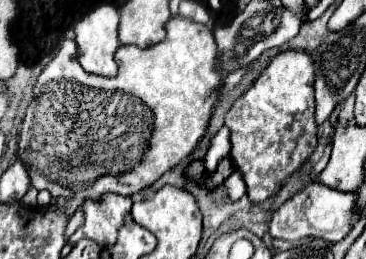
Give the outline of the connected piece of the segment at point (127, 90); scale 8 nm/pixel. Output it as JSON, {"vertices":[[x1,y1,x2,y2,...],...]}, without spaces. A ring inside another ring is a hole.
{"vertices":[[172,17,166,25,166,39,140,49,134,45,122,45,116,51,116,63,118,63,118,75,116,77,102,77,102,75,92,75,88,71,84,71,76,59,76,43,72,39,64,41,64,67,56,67,54,71,54,81,46,81,46,85,42,85,40,91,36,91,36,107,28,107,24,123,22,123,22,133,20,133,20,141,18,141,18,157,24,161,28,169,28,175,32,179,32,185,36,189,46,189,50,191,52,197,64,197,68,207,66,211,72,215,76,207,82,207,86,199,100,199,104,193,118,193,118,195,132,195,142,191,144,187,152,185,160,175,164,175,166,171,170,171,172,167,176,167,182,159,186,159,202,141,202,137,206,135,208,123,212,119,212,111,214,105,220,97,220,87,222,87,222,73,218,71,218,49,216,49,216,41,212,31,206,25,188,21,188,19,180,19,180,17]]}

